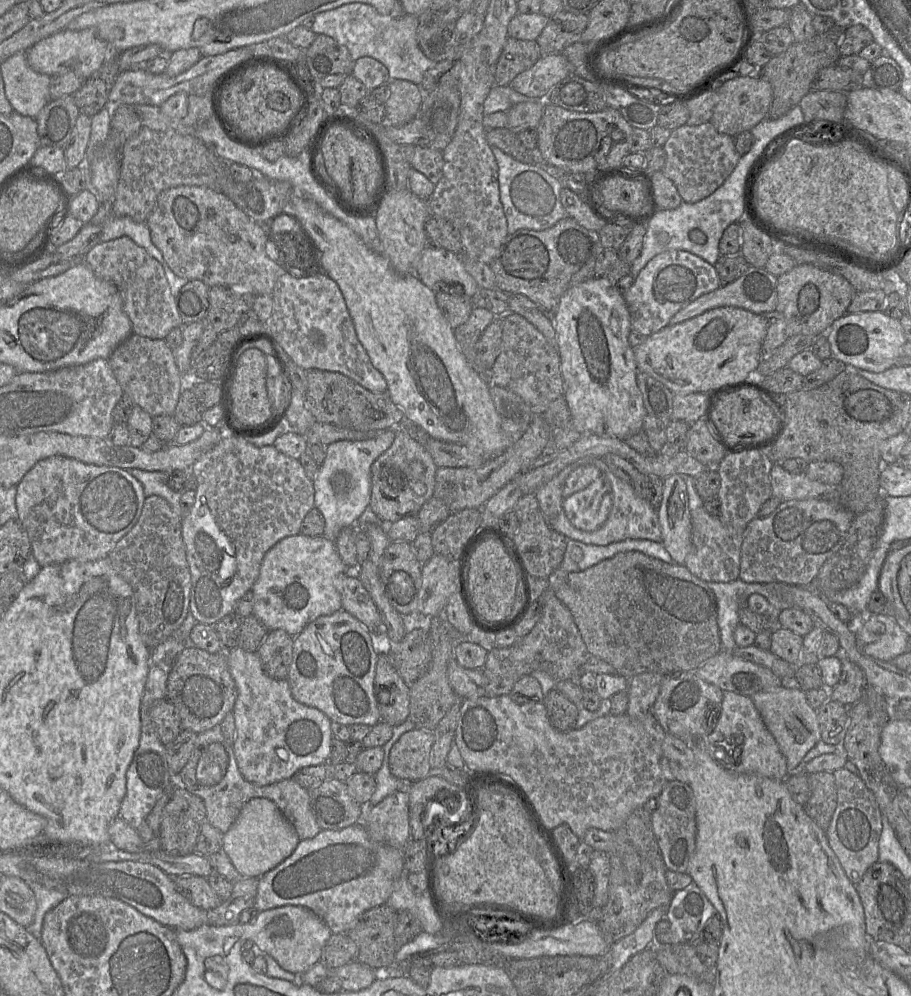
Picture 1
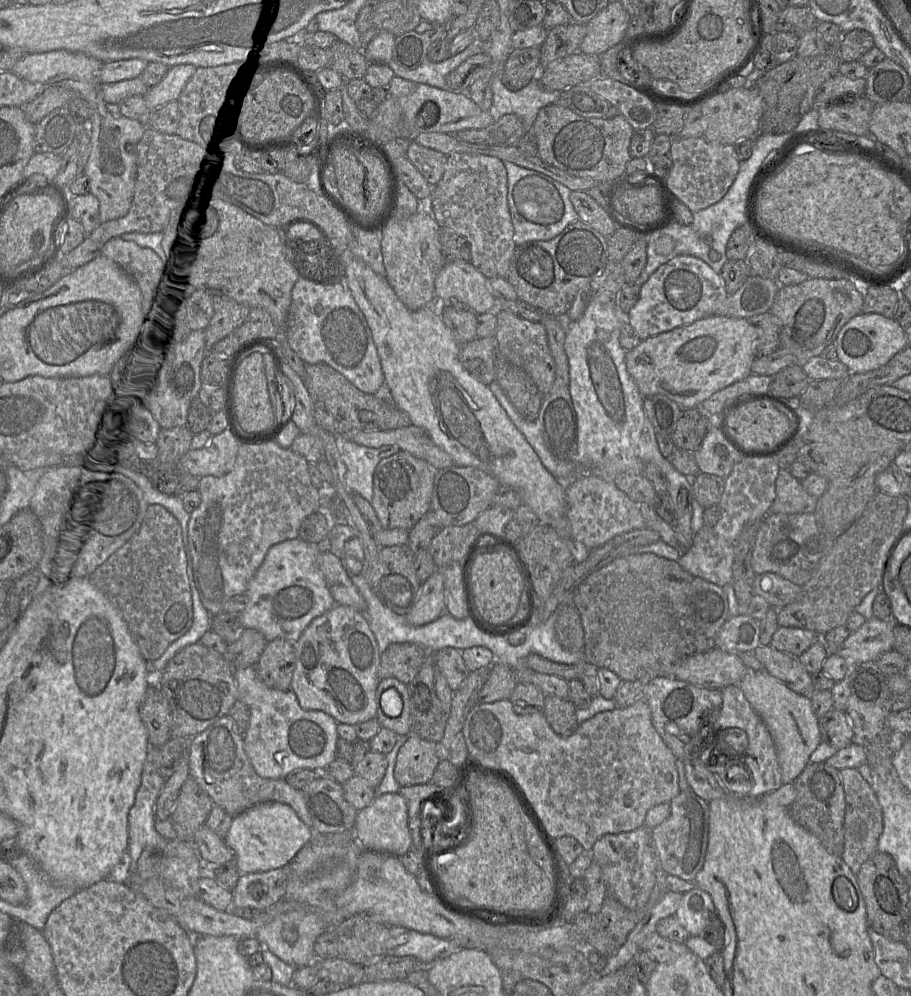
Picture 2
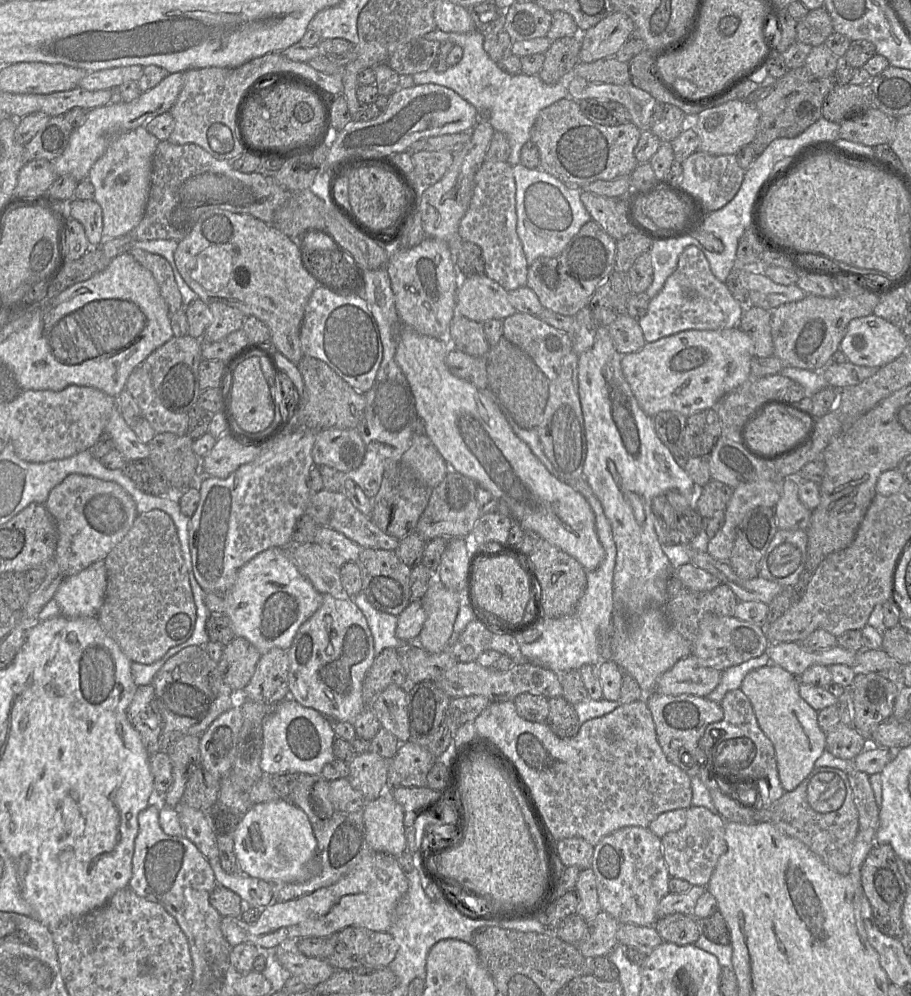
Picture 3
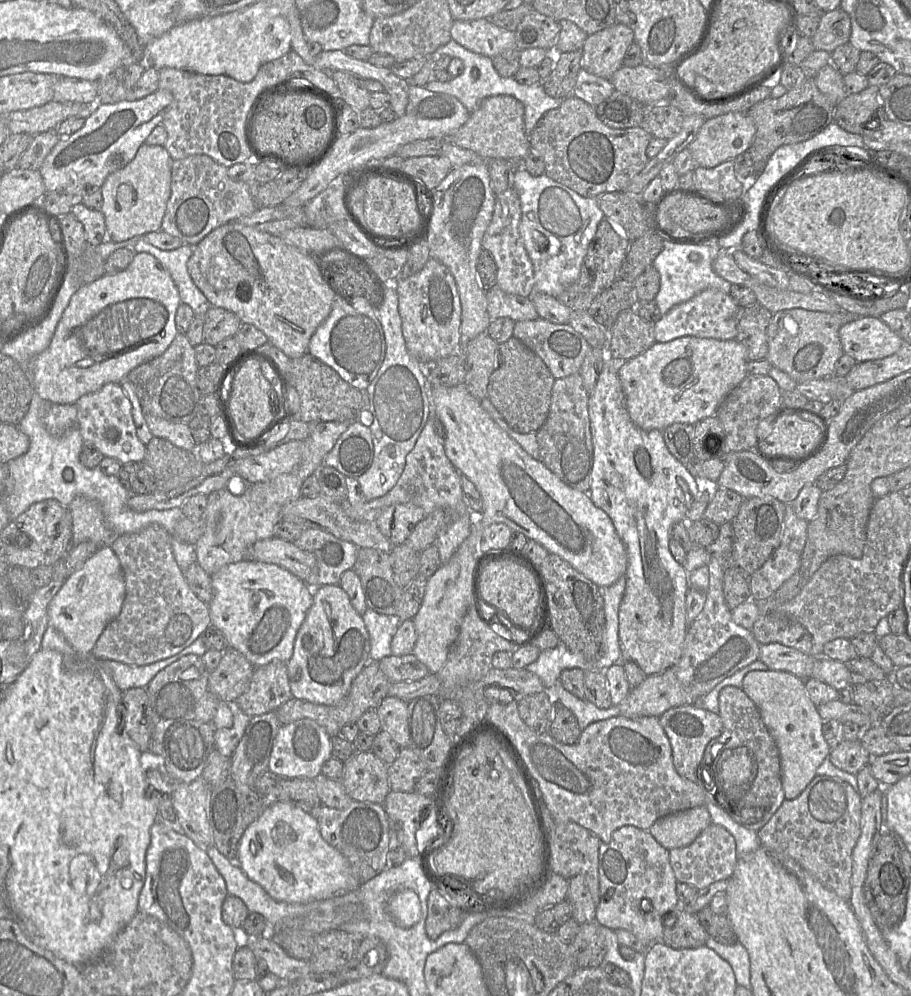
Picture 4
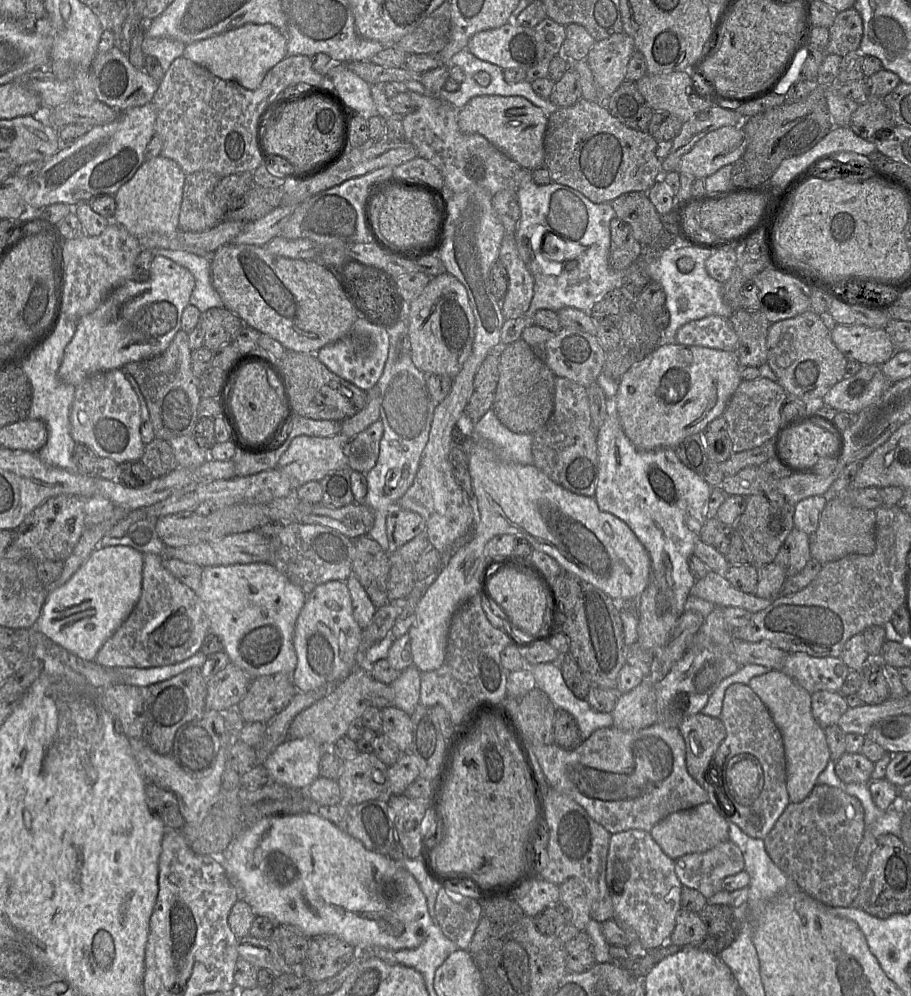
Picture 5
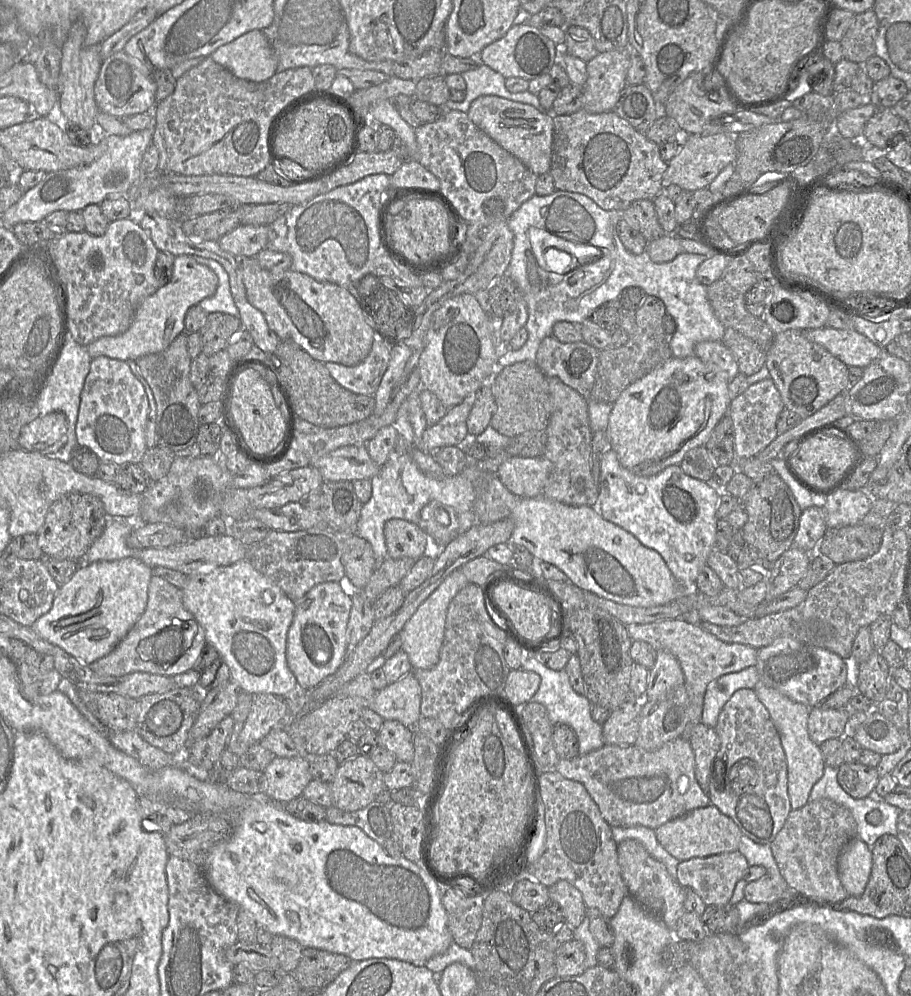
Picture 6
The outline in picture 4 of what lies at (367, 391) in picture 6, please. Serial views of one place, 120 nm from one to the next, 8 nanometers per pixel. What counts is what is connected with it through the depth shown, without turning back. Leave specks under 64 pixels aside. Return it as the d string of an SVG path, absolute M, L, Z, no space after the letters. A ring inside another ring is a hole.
M336 297L329 316L312 335L308 353L331 367L354 388L365 391L376 376L386 353L382 325L364 298Z

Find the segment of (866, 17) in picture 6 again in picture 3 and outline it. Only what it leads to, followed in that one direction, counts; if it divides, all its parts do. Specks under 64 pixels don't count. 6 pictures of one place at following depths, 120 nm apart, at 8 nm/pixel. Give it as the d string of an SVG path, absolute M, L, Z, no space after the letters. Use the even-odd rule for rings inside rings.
M823 7L809 10L796 24L797 40L812 47L824 44L832 32L834 29L831 18Z

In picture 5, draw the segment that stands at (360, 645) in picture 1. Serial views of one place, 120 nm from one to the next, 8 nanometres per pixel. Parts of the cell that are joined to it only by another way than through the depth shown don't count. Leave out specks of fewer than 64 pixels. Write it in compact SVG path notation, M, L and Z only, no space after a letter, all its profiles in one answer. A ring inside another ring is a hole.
M328 581L306 595L297 617L293 646L297 664L291 680L298 692L308 692L324 685L336 685L356 668L356 655L362 629L353 616L351 596L345 581Z

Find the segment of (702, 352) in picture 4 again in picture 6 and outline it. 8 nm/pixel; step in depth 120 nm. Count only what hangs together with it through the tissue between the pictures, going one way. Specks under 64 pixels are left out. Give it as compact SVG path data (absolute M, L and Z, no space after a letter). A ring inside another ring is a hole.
M696 355L686 358L677 358L672 356L671 358L666 360L661 366L657 366L654 370L652 370L644 377L637 379L633 383L631 383L627 388L623 390L618 399L615 401L610 413L607 428L608 447L615 451L619 463L624 468L639 476L650 477L658 474L668 466L680 465L685 454L689 450L699 446L705 446L715 426L724 415L728 414L728 408L731 402L728 391L728 384L728 375L725 372L714 371L711 366L707 366Z

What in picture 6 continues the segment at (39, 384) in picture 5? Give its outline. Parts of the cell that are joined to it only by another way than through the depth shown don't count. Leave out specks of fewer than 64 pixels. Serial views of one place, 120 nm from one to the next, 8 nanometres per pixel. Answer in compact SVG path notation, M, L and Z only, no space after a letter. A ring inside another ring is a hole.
M70 333L61 352L60 358L58 359L44 390L36 401L40 416L53 412L62 412L66 415L68 420L66 444L55 454L45 455L52 456L64 462L69 462L72 451L78 445L76 439L76 424L80 408L81 393L85 379L90 370L91 361L92 358L90 357L86 346L76 342Z

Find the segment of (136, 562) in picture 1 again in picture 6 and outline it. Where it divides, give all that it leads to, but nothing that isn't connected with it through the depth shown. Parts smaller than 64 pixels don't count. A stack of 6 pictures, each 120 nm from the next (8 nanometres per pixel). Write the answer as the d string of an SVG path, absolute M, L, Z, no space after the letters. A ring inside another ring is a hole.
M152 575L143 614L109 654L89 665L99 675L123 676L146 672L174 676L194 668L205 644L203 627L183 605L182 589Z

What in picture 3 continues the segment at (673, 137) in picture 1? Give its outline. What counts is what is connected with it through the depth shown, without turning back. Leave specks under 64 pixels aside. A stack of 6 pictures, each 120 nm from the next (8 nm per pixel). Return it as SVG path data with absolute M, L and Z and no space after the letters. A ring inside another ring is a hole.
M696 151L687 157L681 165L683 177L679 185L699 197L710 211L722 208L733 199L745 175L745 170L738 164L735 154L715 156Z

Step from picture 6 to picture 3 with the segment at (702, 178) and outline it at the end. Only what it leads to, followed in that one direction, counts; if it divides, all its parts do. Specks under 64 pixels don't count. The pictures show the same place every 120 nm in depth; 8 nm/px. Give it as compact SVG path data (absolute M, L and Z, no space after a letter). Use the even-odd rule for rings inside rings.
M730 100L701 110L690 122L699 136L699 151L710 155L736 154L754 140L760 116L754 104L746 100Z

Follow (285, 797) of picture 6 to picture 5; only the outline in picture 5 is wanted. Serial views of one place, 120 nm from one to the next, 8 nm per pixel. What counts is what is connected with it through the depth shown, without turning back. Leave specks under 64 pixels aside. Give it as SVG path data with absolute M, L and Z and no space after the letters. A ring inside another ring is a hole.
M311 738L286 739L271 752L262 764L267 769L271 782L284 785L290 789L307 789L315 779L320 777L319 762L323 748L330 747L323 747Z

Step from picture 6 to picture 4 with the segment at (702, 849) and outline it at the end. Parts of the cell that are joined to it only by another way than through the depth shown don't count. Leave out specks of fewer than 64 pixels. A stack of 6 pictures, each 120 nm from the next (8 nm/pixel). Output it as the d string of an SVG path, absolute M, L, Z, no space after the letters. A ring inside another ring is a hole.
M701 806L659 818L648 832L669 851L690 845L711 823L710 814Z

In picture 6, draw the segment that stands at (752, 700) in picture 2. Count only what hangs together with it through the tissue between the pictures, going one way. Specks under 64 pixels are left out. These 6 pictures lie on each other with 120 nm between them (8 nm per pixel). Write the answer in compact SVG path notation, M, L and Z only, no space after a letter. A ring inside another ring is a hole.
M760 681L753 691L769 712L771 721L780 736L787 760L787 785L791 810L800 809L808 802L811 790L822 777L825 767L820 746L816 745L808 734L808 718L811 708L791 700Z

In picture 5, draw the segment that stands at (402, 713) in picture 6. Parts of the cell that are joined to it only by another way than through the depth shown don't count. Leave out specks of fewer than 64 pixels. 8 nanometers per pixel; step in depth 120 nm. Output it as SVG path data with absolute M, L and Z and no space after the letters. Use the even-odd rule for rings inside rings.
M411 665L389 685L394 692L393 705L409 716L420 703L420 671Z

